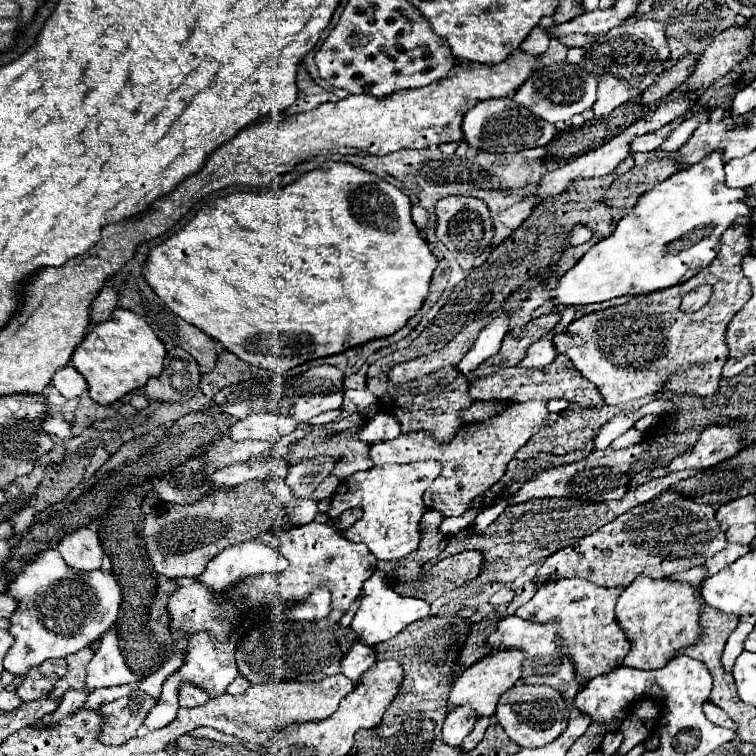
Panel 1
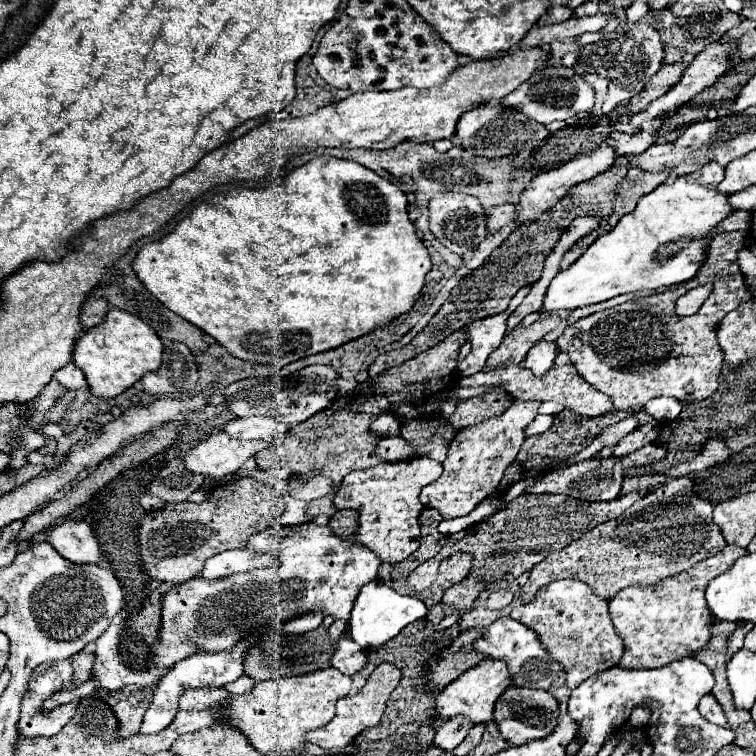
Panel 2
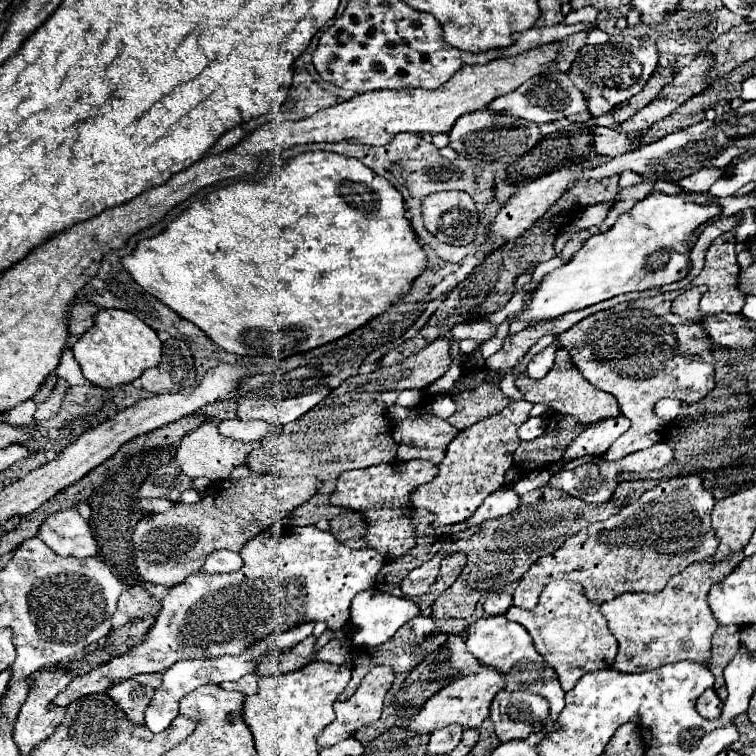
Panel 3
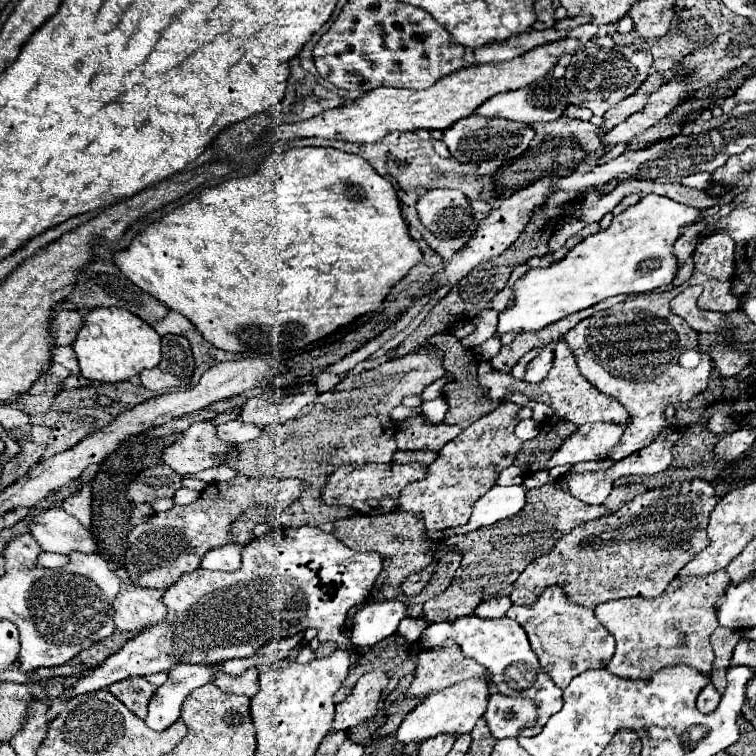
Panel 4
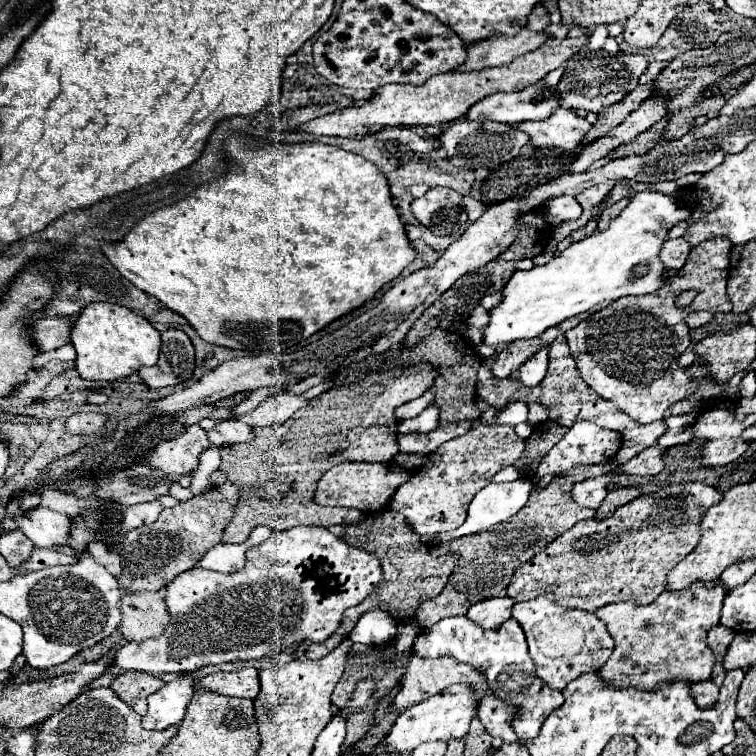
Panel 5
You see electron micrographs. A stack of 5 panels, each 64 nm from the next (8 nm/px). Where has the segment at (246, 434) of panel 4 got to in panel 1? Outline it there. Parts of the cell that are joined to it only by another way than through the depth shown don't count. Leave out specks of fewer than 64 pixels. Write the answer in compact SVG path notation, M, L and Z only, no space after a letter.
M250 414L244 420L238 420L230 426L230 438L232 440L266 440L276 442L286 434L292 434L298 428L298 422L290 416L282 414Z

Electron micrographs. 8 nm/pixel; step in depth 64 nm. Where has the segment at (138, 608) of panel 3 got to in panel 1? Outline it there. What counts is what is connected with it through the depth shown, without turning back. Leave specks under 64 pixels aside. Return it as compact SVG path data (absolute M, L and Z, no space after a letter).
M112 626L102 638L100 646L94 654L94 658L88 664L88 678L86 686L90 690L94 688L110 688L110 686L122 686L132 682L141 681L145 677L136 677L127 666L122 656L116 626Z

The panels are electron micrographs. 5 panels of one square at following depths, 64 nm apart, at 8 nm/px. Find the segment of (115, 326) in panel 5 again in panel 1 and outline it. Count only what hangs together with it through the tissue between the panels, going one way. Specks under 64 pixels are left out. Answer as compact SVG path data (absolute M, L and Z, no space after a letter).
M116 308L112 318L94 324L84 336L80 346L74 350L72 366L86 378L90 398L98 404L112 404L134 388L146 384L148 378L160 376L166 350L154 330L134 312Z

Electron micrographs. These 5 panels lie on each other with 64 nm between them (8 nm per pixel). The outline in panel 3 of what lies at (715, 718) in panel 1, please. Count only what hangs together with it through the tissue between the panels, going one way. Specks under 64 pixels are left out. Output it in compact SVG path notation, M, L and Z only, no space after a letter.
M708 688L700 698L698 698L698 712L704 718L718 718L720 716L720 708L722 708L722 700L718 698L714 688Z

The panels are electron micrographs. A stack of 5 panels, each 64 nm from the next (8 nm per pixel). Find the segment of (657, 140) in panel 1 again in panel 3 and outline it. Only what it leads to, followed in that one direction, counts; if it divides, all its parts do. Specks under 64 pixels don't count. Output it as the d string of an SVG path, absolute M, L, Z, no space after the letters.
M590 126L590 136L592 136L592 150L596 154L610 156L610 158L640 146L636 140L630 140L630 136L616 134L614 130L604 126Z

